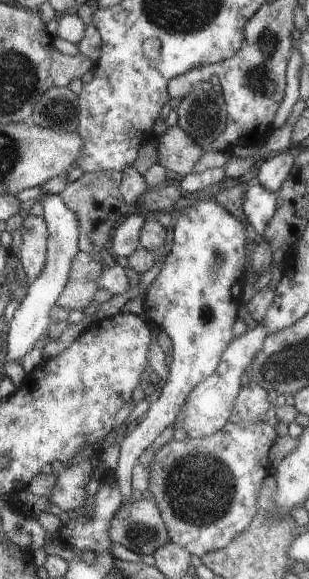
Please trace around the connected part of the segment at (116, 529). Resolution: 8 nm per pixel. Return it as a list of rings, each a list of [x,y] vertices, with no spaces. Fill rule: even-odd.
[[[154,497],[128,500],[114,516],[109,532],[113,543],[124,544],[141,554],[154,555],[157,549],[172,540],[163,511]]]

